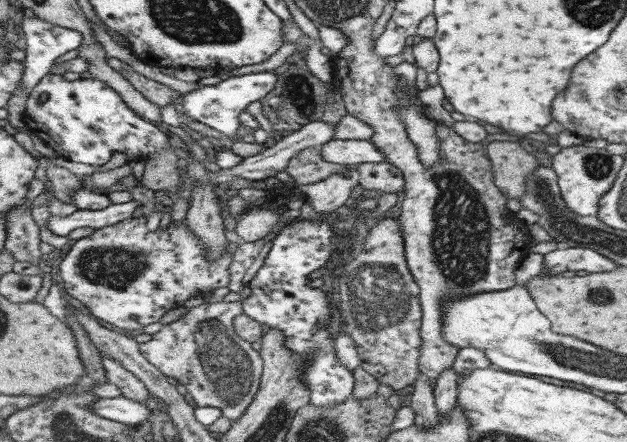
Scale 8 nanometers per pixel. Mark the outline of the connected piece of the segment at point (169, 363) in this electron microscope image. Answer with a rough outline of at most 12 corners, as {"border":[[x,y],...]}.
{"border":[[243,301],[192,307],[143,345],[198,407],[234,422],[261,352],[235,330]]}

